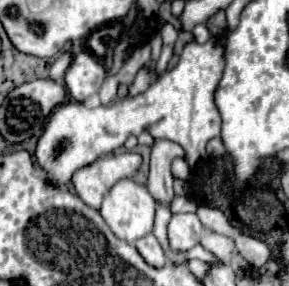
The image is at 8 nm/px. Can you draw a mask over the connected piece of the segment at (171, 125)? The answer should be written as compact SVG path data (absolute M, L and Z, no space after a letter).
M210 38L206 44L198 44L196 40L188 42L180 54L178 64L170 70L164 72L154 84L150 84L150 88L138 96L132 98L124 98L118 100L112 106L96 106L96 108L88 108L80 102L68 102L62 104L60 108L56 108L42 132L42 136L38 138L36 144L36 164L48 174L46 180L54 186L60 188L68 188L72 184L72 176L76 170L80 170L82 166L90 166L90 162L96 162L100 156L114 152L116 148L120 148L126 138L130 134L140 136L142 130L148 130L154 138L166 138L172 140L176 144L180 144L186 150L186 162L190 166L192 172L202 170L202 164L208 156L206 156L206 144L210 138L216 138L220 134L220 114L218 108L214 104L214 90L222 78L222 70L224 70L224 38L216 40Z

